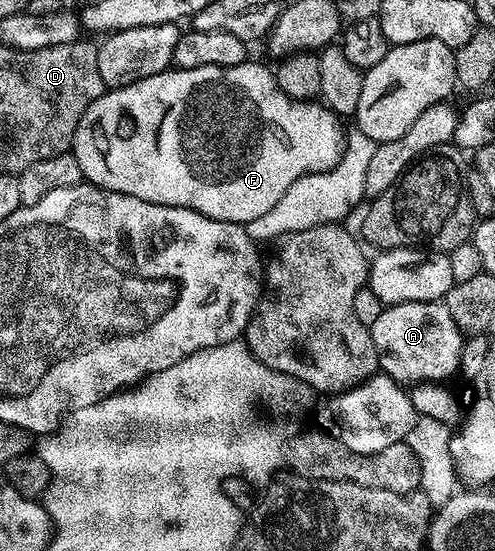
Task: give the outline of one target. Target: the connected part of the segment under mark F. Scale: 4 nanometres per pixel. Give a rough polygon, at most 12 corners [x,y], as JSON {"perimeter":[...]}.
{"perimeter":[[270,66],[104,90],[71,151],[102,191],[244,225],[345,131]]}

